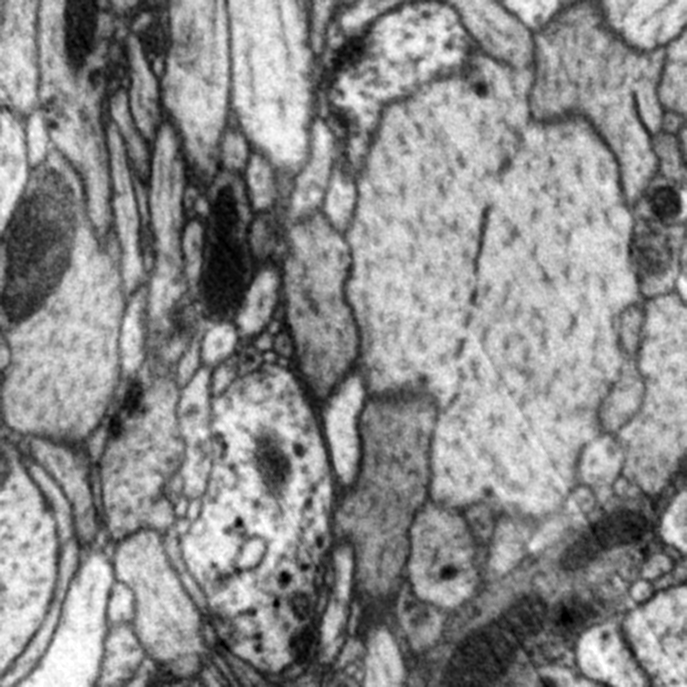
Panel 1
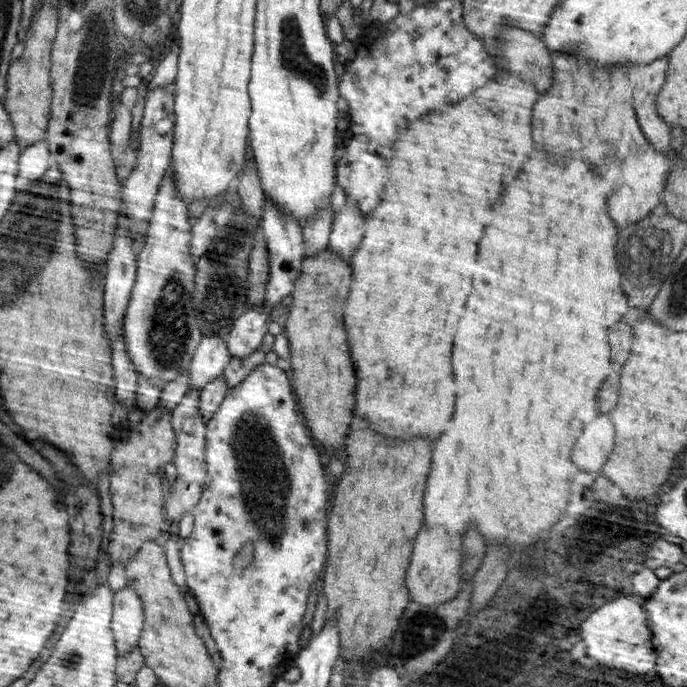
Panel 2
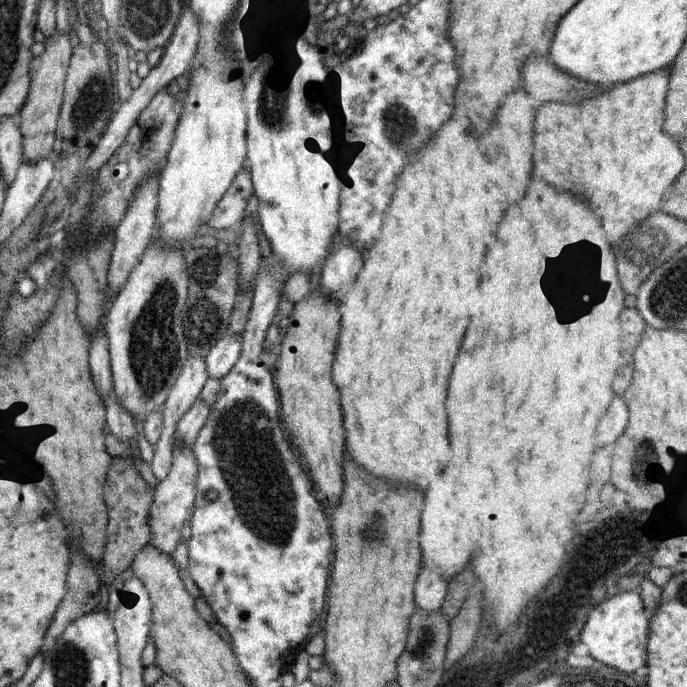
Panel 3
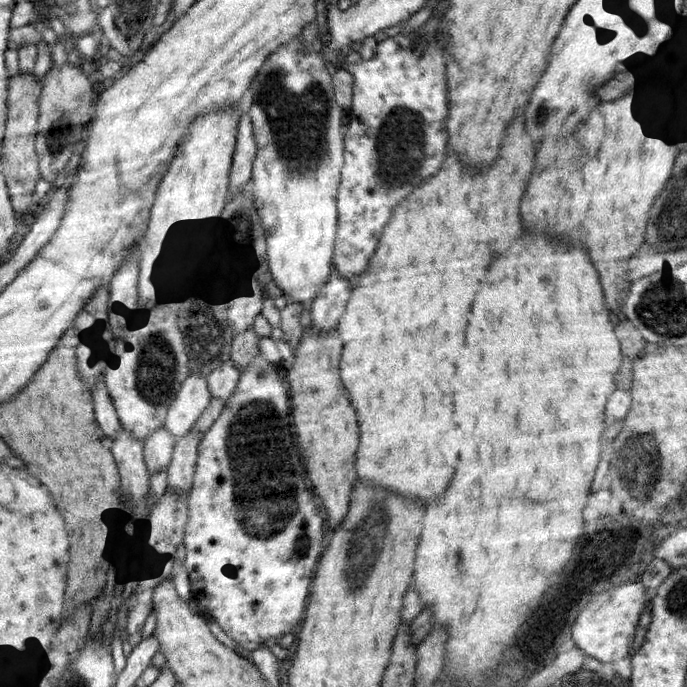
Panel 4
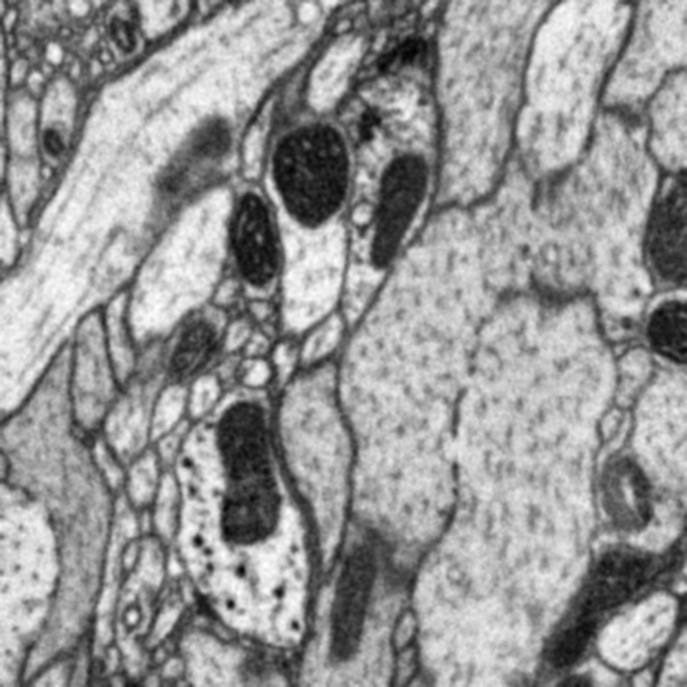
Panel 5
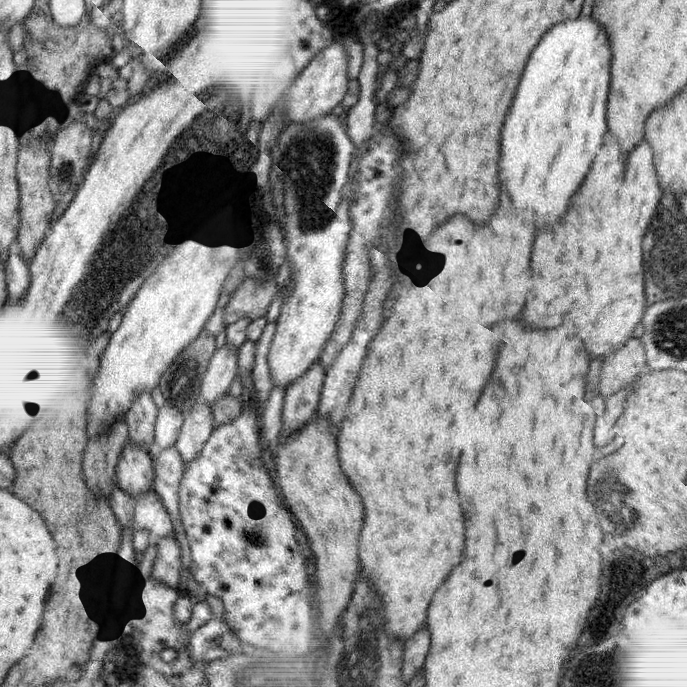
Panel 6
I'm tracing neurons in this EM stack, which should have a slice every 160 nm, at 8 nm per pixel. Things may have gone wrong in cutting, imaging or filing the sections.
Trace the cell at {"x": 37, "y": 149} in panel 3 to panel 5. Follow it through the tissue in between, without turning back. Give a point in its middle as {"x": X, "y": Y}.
{"x": 24, "y": 189}

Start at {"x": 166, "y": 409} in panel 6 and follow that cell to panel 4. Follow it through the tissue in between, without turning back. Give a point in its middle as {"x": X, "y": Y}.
{"x": 194, "y": 396}

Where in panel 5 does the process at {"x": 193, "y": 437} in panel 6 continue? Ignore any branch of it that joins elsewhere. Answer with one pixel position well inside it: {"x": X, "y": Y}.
{"x": 206, "y": 390}

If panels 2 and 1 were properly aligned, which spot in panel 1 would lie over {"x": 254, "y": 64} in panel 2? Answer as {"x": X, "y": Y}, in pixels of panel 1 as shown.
{"x": 235, "y": 66}

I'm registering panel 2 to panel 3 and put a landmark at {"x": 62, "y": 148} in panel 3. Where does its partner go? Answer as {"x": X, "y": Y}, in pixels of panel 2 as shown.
{"x": 53, "y": 154}

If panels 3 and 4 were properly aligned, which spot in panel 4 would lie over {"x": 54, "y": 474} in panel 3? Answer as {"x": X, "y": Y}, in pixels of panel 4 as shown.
{"x": 53, "y": 463}

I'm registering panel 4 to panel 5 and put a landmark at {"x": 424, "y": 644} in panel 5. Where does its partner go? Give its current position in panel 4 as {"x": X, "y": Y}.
{"x": 422, "y": 630}

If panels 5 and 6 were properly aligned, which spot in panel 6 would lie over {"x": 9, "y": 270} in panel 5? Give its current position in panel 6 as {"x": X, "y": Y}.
{"x": 17, "y": 274}

